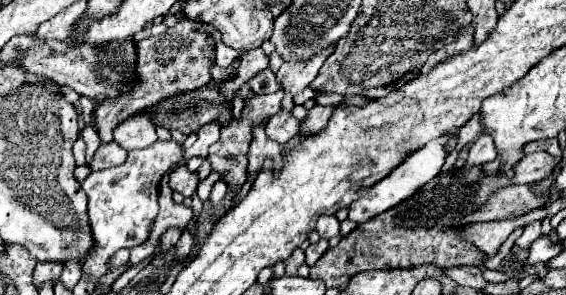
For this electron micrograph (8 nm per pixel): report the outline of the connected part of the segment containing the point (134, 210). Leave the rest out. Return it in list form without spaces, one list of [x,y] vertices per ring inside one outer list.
[[[154,142],[142,150],[130,150],[128,160],[122,166],[90,172],[82,182],[88,194],[88,220],[94,238],[92,250],[82,258],[82,272],[92,278],[100,278],[108,272],[110,258],[122,248],[134,248],[144,244],[150,234],[150,222],[158,214],[158,184],[162,174],[176,164],[184,154],[184,148],[172,142]]]

